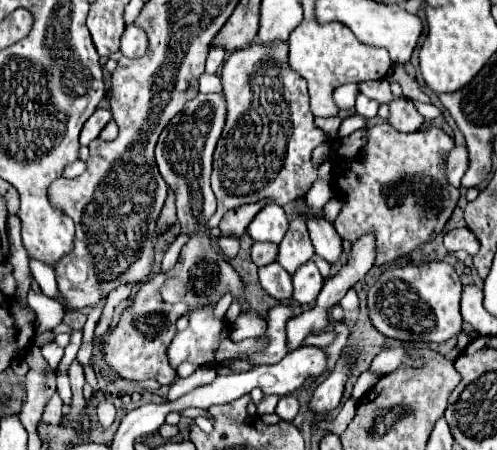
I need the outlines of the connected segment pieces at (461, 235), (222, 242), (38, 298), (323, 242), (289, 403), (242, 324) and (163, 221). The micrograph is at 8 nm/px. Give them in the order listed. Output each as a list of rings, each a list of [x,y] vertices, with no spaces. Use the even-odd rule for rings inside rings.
[[[456,228],[456,230],[450,230],[446,236],[444,236],[444,246],[448,252],[454,252],[454,250],[466,250],[470,256],[474,256],[478,250],[480,250],[480,242],[478,238],[474,236],[474,232],[470,228]]]
[[[220,236],[218,238],[218,248],[222,250],[222,254],[226,258],[234,258],[240,250],[240,244],[238,244],[238,238],[234,238],[234,236]]]
[[[32,290],[28,294],[28,306],[36,314],[36,332],[38,334],[42,334],[50,328],[56,328],[64,318],[64,308],[60,306],[60,302],[52,300],[44,294],[34,294]]]
[[[310,216],[308,232],[316,254],[322,256],[326,262],[336,264],[342,256],[342,236],[336,232],[336,228],[322,216]]]
[[[296,394],[282,396],[280,402],[278,402],[278,406],[276,406],[276,414],[278,414],[282,420],[286,420],[286,422],[292,422],[294,416],[298,414],[298,410],[300,410],[300,400],[298,400]]]
[[[246,312],[246,314],[240,314],[238,316],[238,322],[230,326],[230,338],[234,342],[240,342],[240,340],[246,340],[246,338],[258,338],[258,336],[264,336],[266,332],[266,320],[252,314],[252,312]]]
[[[169,189],[168,198],[166,198],[166,204],[164,204],[164,210],[160,214],[160,222],[158,222],[158,232],[164,232],[170,224],[176,222],[176,202],[175,194]]]

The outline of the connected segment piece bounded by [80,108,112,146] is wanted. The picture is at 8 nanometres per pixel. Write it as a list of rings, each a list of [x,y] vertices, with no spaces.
[[[98,108],[98,110],[86,120],[86,124],[84,124],[82,132],[80,132],[80,144],[82,144],[82,146],[88,146],[94,138],[98,138],[98,134],[102,132],[102,128],[106,126],[106,122],[108,122],[110,118],[112,118],[110,110]]]

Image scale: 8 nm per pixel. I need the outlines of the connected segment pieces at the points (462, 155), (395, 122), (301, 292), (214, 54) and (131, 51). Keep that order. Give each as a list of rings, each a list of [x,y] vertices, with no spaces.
[[[456,144],[448,156],[448,168],[446,168],[448,182],[452,182],[454,186],[460,186],[460,180],[466,170],[468,170],[468,150],[466,146]]]
[[[396,98],[390,102],[390,116],[386,120],[392,128],[396,128],[398,132],[418,132],[426,118],[416,110],[414,102],[408,98]]]
[[[308,260],[304,266],[300,266],[296,270],[296,274],[292,276],[292,280],[294,280],[294,296],[292,298],[298,300],[300,304],[314,302],[324,284],[324,280],[312,260]]]
[[[214,46],[214,48],[210,50],[210,54],[208,54],[208,60],[206,60],[206,72],[208,72],[208,74],[216,74],[216,70],[220,68],[220,64],[224,62],[224,58],[226,58],[224,48]]]
[[[132,22],[126,26],[124,34],[122,34],[122,42],[120,42],[120,52],[128,58],[142,58],[142,54],[146,52],[148,48],[148,38],[146,38],[146,32],[142,32],[142,28]]]

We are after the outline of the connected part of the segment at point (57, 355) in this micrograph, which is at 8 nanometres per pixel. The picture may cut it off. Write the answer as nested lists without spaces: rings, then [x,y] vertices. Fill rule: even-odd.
[[[46,342],[44,346],[40,346],[40,352],[50,368],[56,368],[64,356],[64,348],[60,348],[56,342]]]

